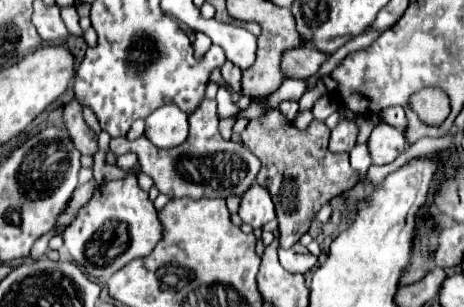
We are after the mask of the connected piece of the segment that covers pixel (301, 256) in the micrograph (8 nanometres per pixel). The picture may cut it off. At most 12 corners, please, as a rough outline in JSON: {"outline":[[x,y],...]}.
{"outline":[[300,242],[278,248],[280,264],[294,274],[306,274],[316,256]]}

